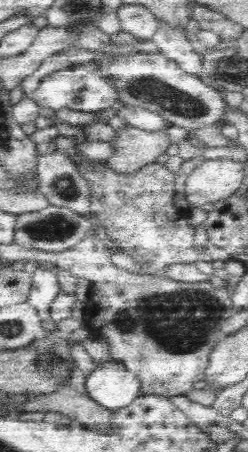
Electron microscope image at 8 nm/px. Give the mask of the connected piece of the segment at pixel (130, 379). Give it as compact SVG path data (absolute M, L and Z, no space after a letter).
M113 360L90 373L86 389L92 399L113 412L132 405L142 395L141 379L124 371Z

